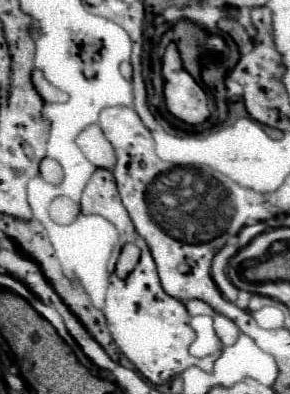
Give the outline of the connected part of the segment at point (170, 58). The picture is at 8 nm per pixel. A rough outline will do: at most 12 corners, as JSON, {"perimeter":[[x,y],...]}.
{"perimeter":[[175,43],[163,57],[167,109],[189,125],[209,117],[207,95],[183,71]]}

